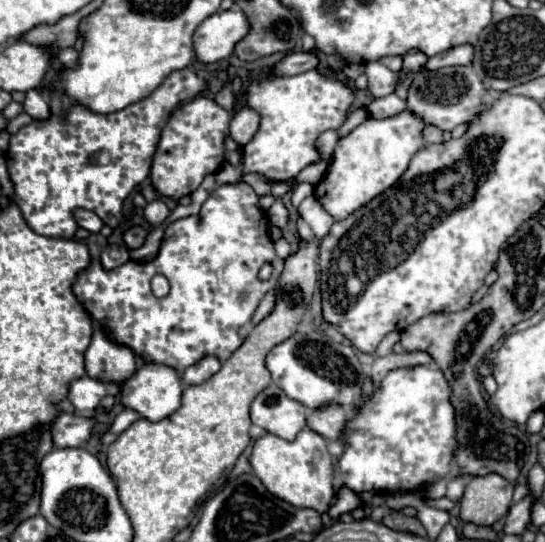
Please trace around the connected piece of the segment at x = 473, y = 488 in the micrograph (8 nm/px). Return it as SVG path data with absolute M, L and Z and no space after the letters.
M500 474L470 478L460 500L462 522L472 522L476 526L492 526L510 510L512 492L514 484L504 480Z

